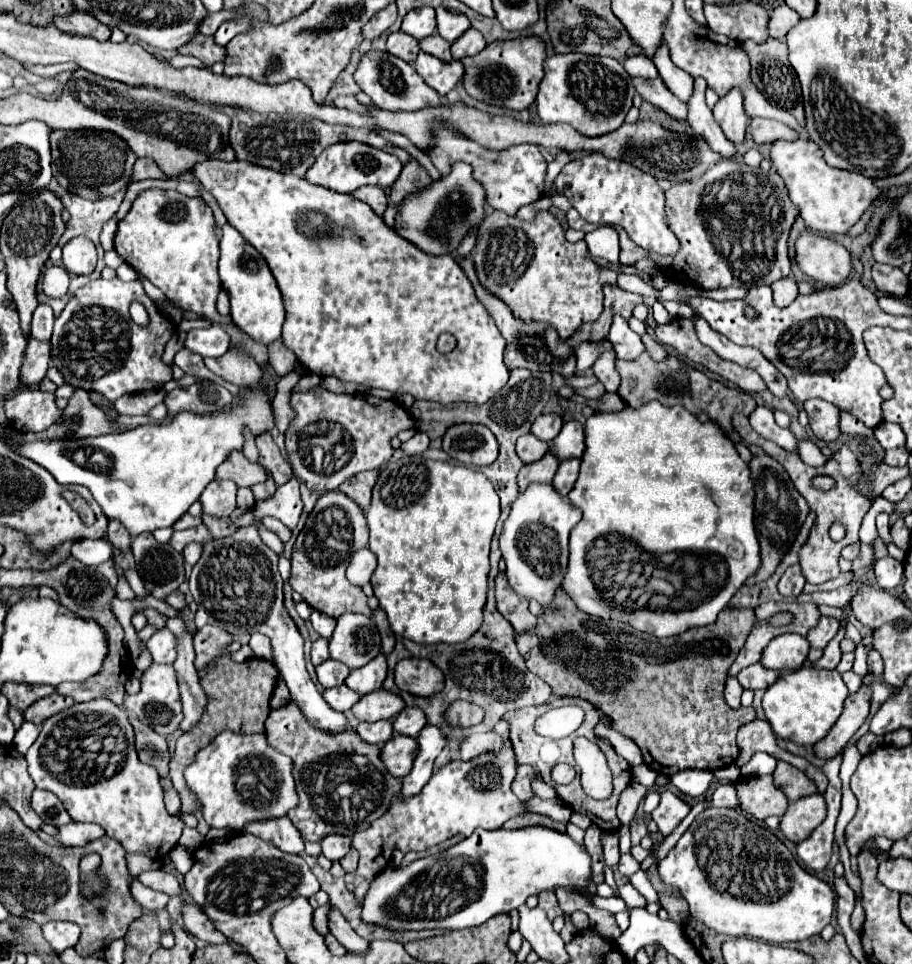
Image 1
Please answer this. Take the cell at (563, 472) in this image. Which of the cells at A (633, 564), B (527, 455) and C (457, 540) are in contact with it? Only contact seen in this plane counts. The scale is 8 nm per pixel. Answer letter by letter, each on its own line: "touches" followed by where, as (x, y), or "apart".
A: touches (578, 471)
B: apart
C: apart

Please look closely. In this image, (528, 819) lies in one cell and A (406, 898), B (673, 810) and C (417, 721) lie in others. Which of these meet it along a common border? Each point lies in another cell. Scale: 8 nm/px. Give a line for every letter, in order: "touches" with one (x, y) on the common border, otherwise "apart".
A: touches (534, 825)
B: apart
C: apart

